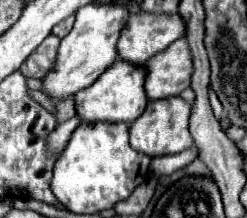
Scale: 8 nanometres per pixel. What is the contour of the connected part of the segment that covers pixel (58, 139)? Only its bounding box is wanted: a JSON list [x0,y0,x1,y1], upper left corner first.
[46,116,80,150]

